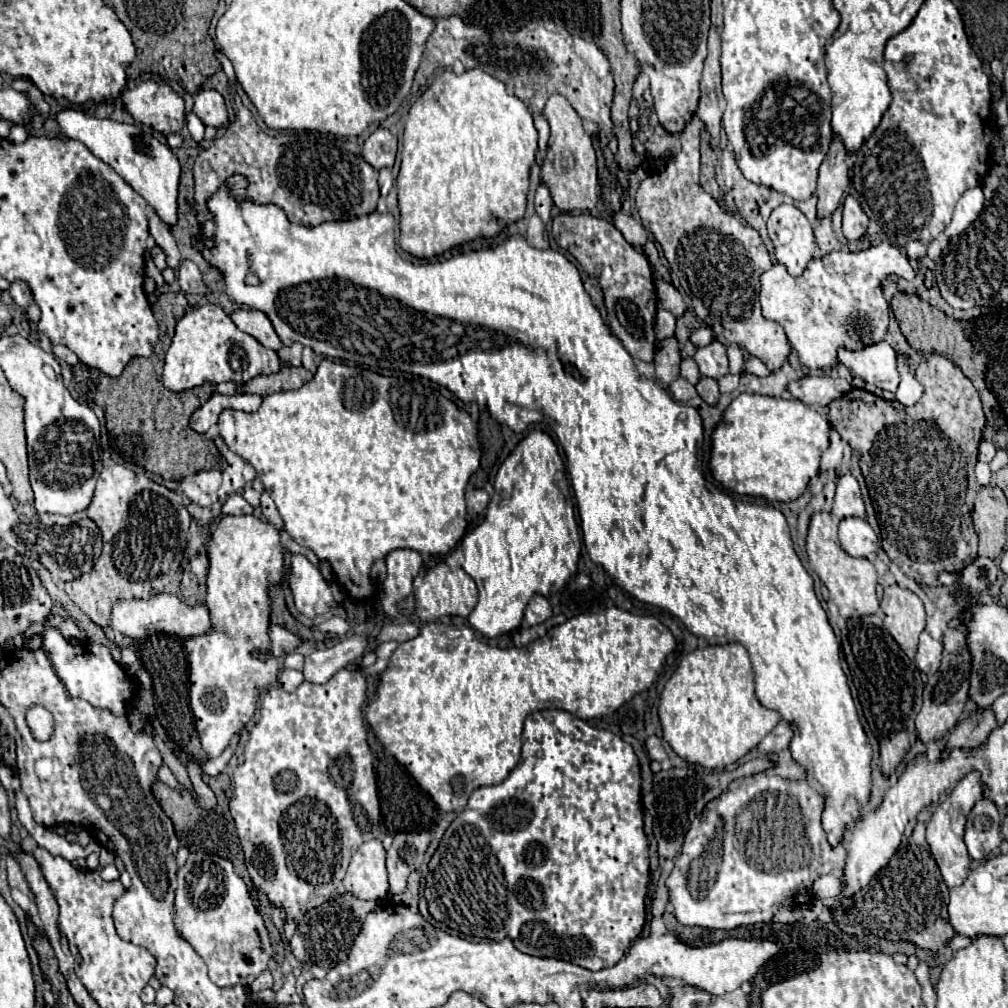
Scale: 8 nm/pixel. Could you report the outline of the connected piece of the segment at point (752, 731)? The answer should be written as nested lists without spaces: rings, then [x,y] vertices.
[[[710,645],[688,653],[666,683],[658,715],[664,739],[686,761],[708,769],[736,763],[754,749],[782,719],[778,711],[758,703],[752,683],[750,657],[744,645]]]

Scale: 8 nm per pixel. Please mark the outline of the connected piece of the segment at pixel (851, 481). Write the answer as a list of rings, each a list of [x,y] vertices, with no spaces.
[[[844,475],[836,483],[836,499],[832,507],[832,515],[838,519],[846,517],[866,517],[864,513],[864,501],[858,487],[858,481],[852,475]]]

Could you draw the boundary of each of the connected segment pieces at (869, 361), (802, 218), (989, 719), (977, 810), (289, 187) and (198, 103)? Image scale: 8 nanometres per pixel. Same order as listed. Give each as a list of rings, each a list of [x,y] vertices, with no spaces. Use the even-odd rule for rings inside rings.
[[[886,341],[866,345],[856,351],[840,347],[838,361],[866,383],[874,383],[876,387],[892,393],[898,387],[900,377],[896,371],[896,351]]]
[[[780,205],[768,219],[768,235],[774,245],[778,263],[786,265],[788,273],[798,277],[814,259],[816,241],[806,215],[794,205]]]
[[[986,709],[982,713],[980,711],[972,713],[966,721],[958,723],[956,729],[950,733],[940,759],[946,759],[952,749],[968,749],[968,751],[978,749],[980,745],[986,743],[992,729],[996,729],[996,719],[990,709]]]
[[[982,797],[966,819],[964,843],[972,859],[986,859],[1000,845],[1000,813],[996,805]]]
[[[240,107],[224,135],[196,157],[194,207],[198,221],[208,217],[206,199],[216,193],[232,173],[246,175],[250,183],[248,197],[256,203],[276,203],[292,221],[300,221],[302,225],[360,217],[376,209],[380,197],[376,183],[378,171],[364,161],[356,143],[314,131],[270,137],[256,125],[254,115],[246,107]]]
[[[200,89],[194,97],[194,113],[204,125],[220,127],[228,121],[224,97],[216,89]]]

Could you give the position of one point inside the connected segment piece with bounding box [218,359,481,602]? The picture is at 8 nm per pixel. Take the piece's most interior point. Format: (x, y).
(351, 481)

